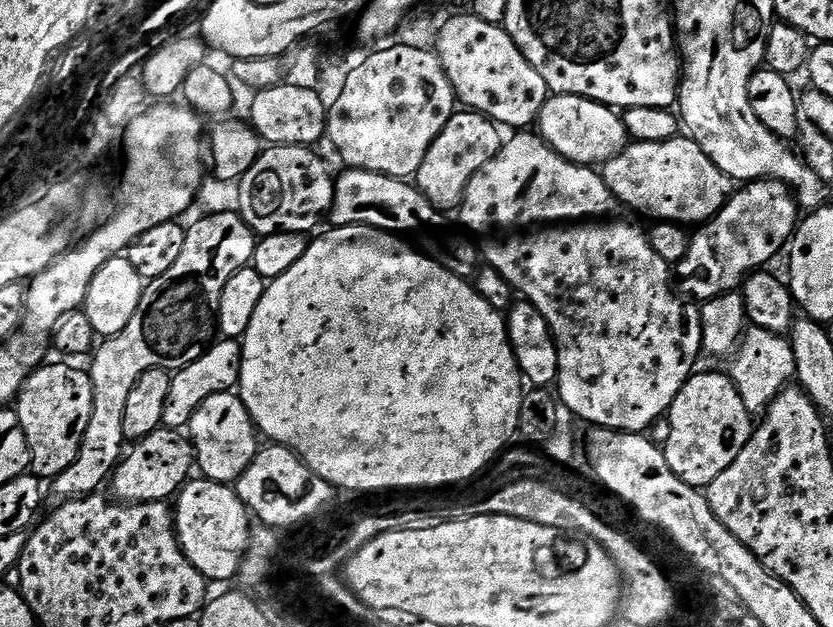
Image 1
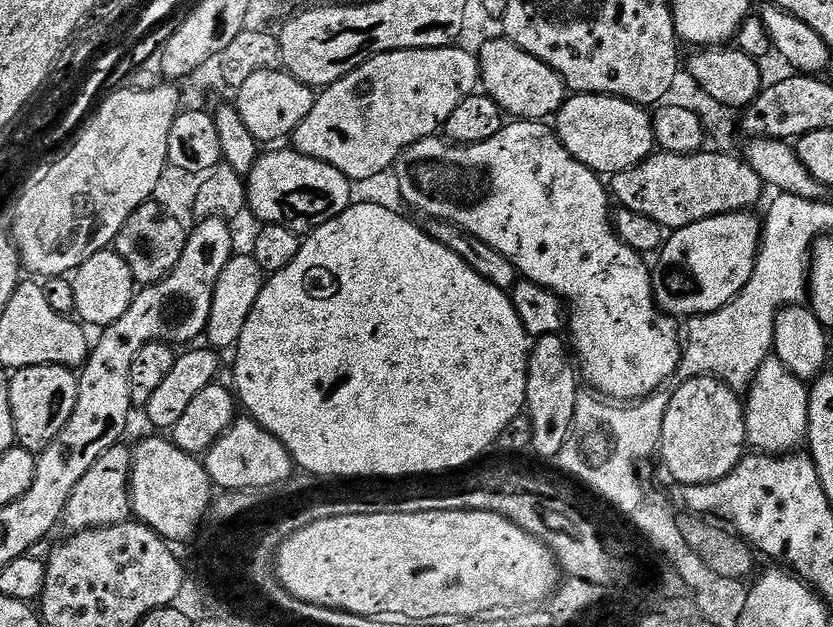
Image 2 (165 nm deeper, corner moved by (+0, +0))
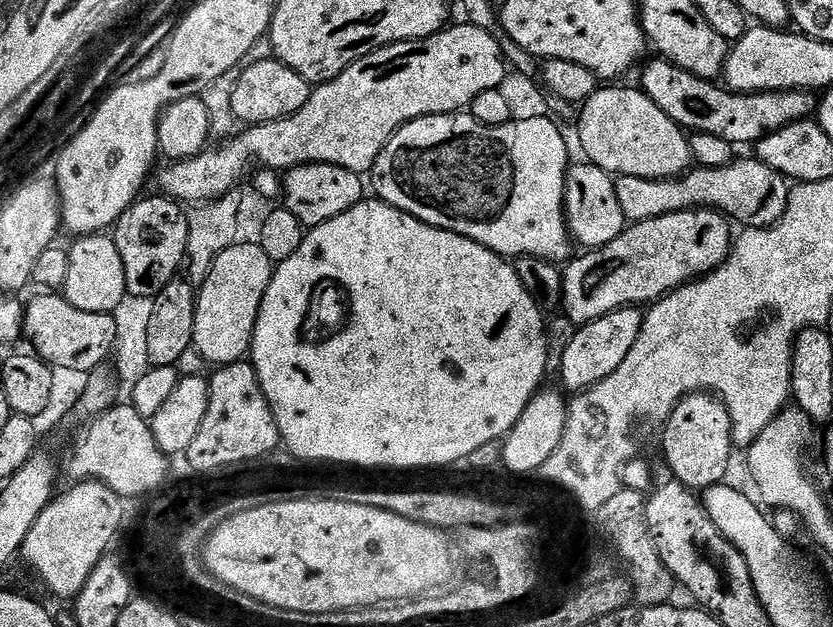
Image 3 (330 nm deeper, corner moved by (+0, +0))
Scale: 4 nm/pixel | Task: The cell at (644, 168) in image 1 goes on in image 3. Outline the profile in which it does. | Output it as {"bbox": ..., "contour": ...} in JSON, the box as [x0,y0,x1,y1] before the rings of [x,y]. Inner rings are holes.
{"bbox":[615,160,789,228],"contour":[[[739,160],[726,168],[696,166],[671,180],[615,177],[618,203],[622,205],[625,221],[649,220],[662,214],[684,212],[688,208],[714,208],[744,228],[772,227],[780,221],[782,214],[786,214],[789,181],[761,160]]]}

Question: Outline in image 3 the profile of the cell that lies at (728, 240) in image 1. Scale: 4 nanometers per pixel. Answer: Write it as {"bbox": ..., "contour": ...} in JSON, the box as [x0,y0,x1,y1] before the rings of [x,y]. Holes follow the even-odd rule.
{"bbox":[559,306,644,394],"contour":[[[633,306],[620,308],[617,312],[606,314],[594,322],[579,325],[560,356],[559,383],[569,393],[575,394],[594,387],[598,382],[602,382],[602,378],[610,378],[610,374],[614,374],[614,370],[622,366],[626,354],[630,354],[630,346],[634,346],[643,324],[644,312]]]}

